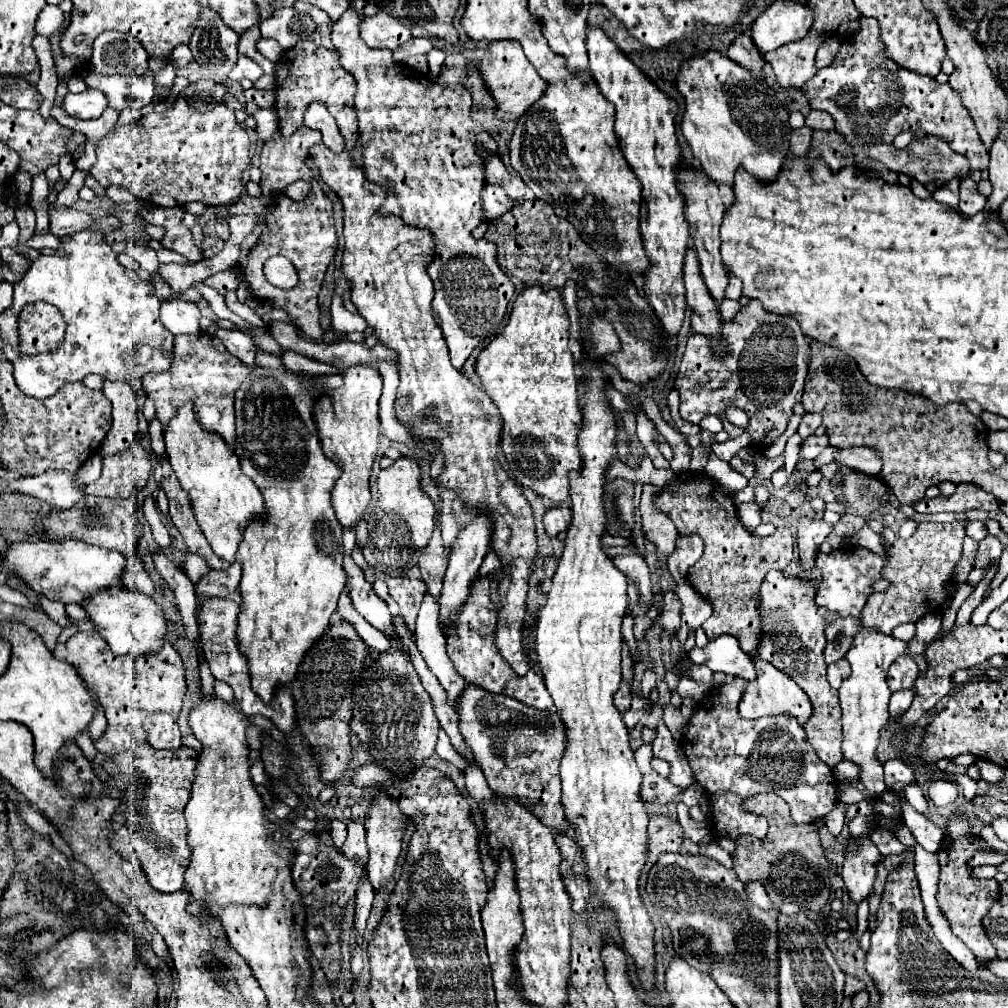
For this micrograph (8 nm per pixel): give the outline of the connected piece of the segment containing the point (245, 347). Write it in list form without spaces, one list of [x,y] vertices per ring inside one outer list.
[[[211,324],[207,328],[207,332],[211,336],[217,336],[225,348],[229,348],[229,352],[233,352],[239,360],[243,360],[245,364],[249,364],[249,368],[253,370],[255,368],[255,344],[243,334],[243,332],[237,332],[237,330],[225,330],[221,328],[219,324]]]

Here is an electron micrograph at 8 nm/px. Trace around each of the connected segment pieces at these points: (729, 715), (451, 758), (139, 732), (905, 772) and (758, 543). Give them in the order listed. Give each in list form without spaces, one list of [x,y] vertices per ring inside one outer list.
[[[735,678],[731,684],[713,688],[711,694],[699,702],[681,742],[695,780],[707,790],[709,802],[713,806],[711,828],[721,838],[735,840],[741,834],[763,838],[767,834],[767,820],[741,808],[749,796],[759,792],[773,792],[781,796],[791,806],[791,816],[797,824],[809,824],[825,818],[837,804],[833,770],[819,762],[805,736],[805,730],[797,724],[795,718],[741,718],[737,708],[743,690],[745,680],[741,678]]]
[[[440,727],[438,733],[438,741],[436,744],[436,753],[444,760],[455,765],[462,772],[467,767],[467,762],[453,748],[446,732]]]
[[[77,632],[65,644],[69,662],[83,682],[97,694],[107,716],[105,734],[95,740],[95,748],[105,754],[125,752],[125,744],[145,742],[145,718],[153,712],[169,712],[179,718],[185,696],[185,666],[179,652],[165,642],[163,650],[155,656],[115,656],[99,632]]]
[[[901,758],[887,760],[887,764],[883,764],[883,768],[885,768],[885,784],[889,790],[901,792],[903,788],[915,784],[913,768],[907,762],[903,762]]]
[[[679,472],[677,478],[667,484],[653,500],[655,508],[659,512],[663,512],[665,516],[669,516],[673,520],[673,524],[677,526],[677,532],[697,532],[701,538],[703,538],[703,544],[705,544],[705,552],[703,556],[687,570],[685,574],[685,580],[687,584],[699,592],[713,608],[713,616],[703,624],[703,630],[707,634],[709,640],[717,638],[717,636],[723,636],[723,634],[731,634],[739,640],[739,646],[753,654],[757,650],[757,646],[761,644],[761,600],[757,600],[757,592],[761,588],[761,582],[765,578],[765,574],[769,570],[779,570],[783,572],[787,568],[787,564],[793,560],[793,536],[791,532],[785,532],[785,530],[777,530],[773,536],[767,536],[767,538],[761,538],[761,536],[755,536],[751,534],[743,524],[741,520],[737,518],[737,508],[735,508],[735,502],[729,494],[723,492],[723,488],[719,488],[719,482],[711,480],[711,476],[699,472]]]

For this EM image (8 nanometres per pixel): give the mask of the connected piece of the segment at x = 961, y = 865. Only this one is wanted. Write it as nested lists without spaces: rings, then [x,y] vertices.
[[[953,810],[949,814],[949,822],[947,822],[947,834],[941,842],[941,848],[937,852],[939,858],[939,866],[941,866],[941,876],[939,876],[939,890],[937,890],[937,900],[939,906],[945,914],[945,918],[951,924],[953,934],[965,942],[965,946],[975,954],[977,966],[981,970],[987,968],[987,964],[991,964],[993,960],[997,960],[997,950],[993,948],[991,940],[985,936],[985,930],[981,928],[981,920],[985,918],[985,912],[989,912],[989,908],[993,906],[995,898],[999,896],[999,882],[997,880],[979,880],[973,878],[973,866],[969,866],[971,856],[975,856],[977,852],[985,852],[981,848],[977,848],[971,842],[971,822],[967,818],[965,812],[961,810]]]

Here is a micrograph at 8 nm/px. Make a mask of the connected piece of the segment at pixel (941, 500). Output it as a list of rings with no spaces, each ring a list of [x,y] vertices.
[[[959,484],[957,492],[949,498],[937,496],[937,498],[923,498],[915,506],[917,512],[921,514],[937,514],[937,512],[969,512],[969,510],[985,510],[985,512],[995,512],[999,510],[997,498],[989,496],[983,488],[977,488],[975,484]]]

